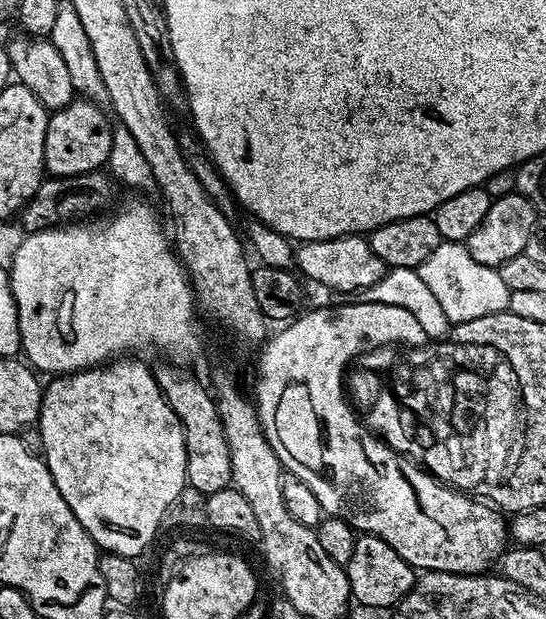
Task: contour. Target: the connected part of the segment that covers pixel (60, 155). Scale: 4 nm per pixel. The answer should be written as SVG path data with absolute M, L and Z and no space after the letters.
M76 100L65 108L54 111L48 117L45 132L43 164L46 173L56 178L72 178L78 174L92 173L96 168L102 167L111 151L113 122L108 118L103 115L99 104L91 100Z

